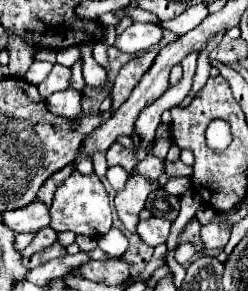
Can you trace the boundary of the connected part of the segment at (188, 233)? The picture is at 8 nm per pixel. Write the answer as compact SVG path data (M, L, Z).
M193 216L185 224L185 228L183 228L177 244L183 244L183 242L191 242L195 246L195 252L203 252L205 250L205 246L201 244L201 236L199 236L199 220L197 220L197 216Z

